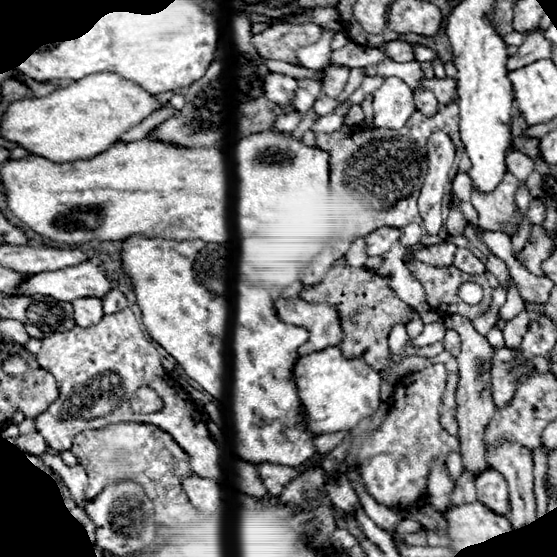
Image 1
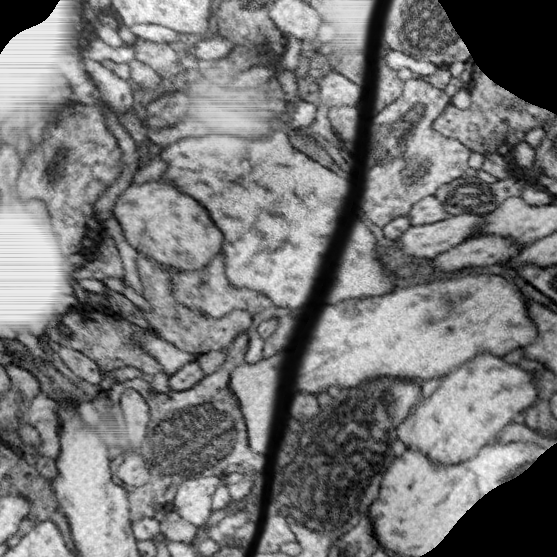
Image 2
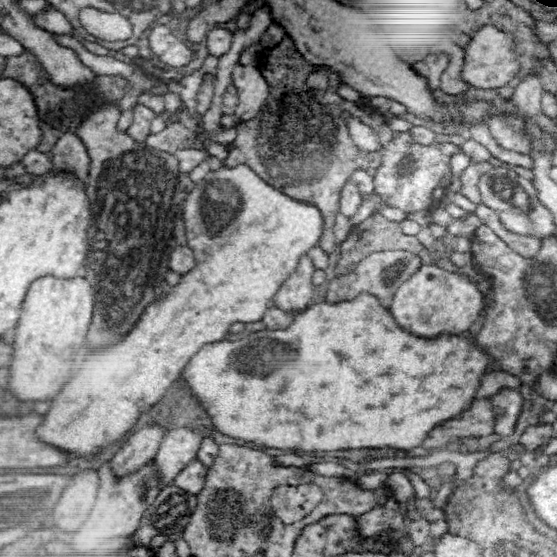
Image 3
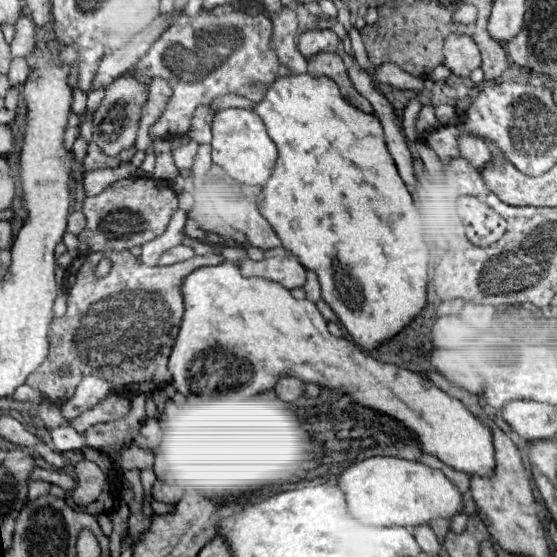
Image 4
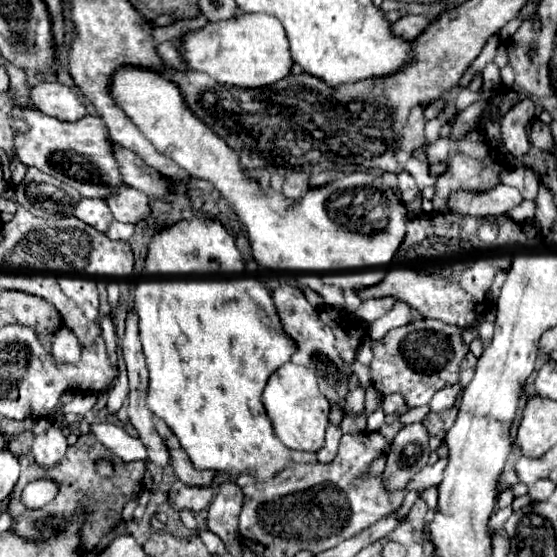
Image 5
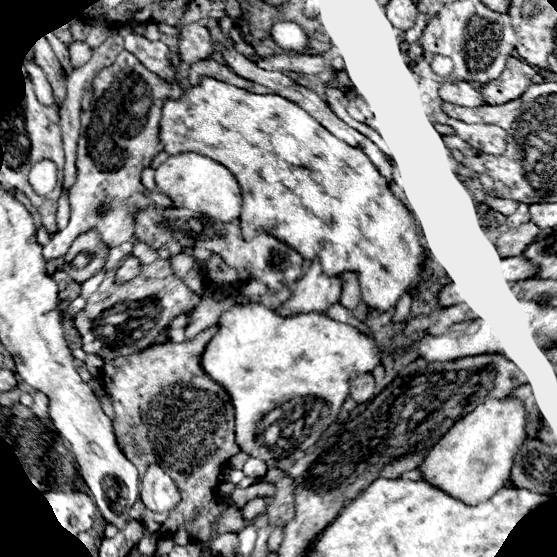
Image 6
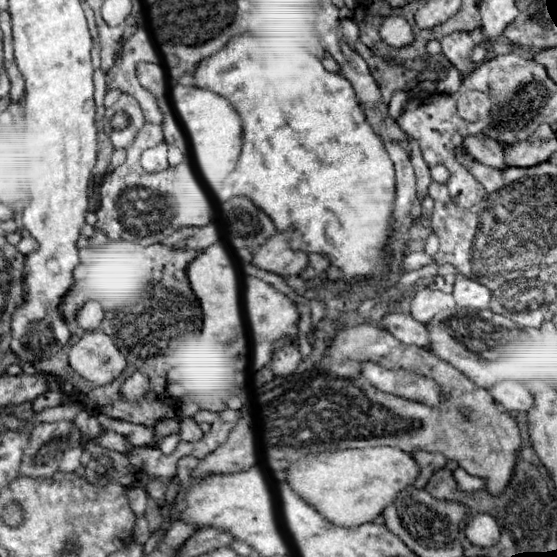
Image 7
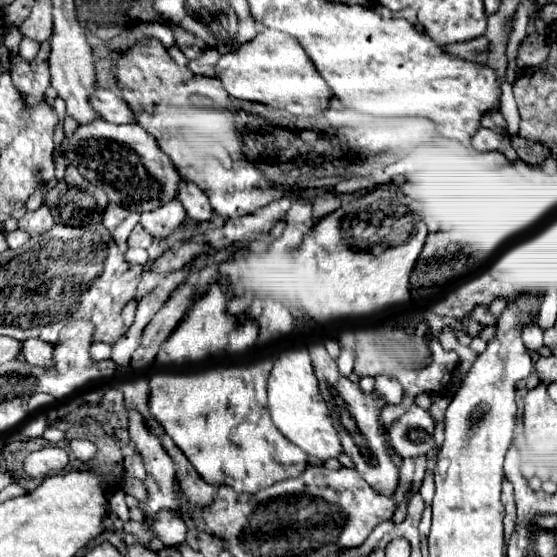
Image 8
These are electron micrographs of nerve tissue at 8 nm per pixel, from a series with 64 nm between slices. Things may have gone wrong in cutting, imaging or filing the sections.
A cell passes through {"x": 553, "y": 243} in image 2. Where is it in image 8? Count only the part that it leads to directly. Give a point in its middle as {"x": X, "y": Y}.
{"x": 115, "y": 110}

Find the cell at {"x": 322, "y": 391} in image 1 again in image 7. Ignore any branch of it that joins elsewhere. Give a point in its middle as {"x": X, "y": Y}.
{"x": 206, "y": 124}

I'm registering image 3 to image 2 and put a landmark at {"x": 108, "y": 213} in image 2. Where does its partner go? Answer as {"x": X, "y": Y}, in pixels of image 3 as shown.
{"x": 476, "y": 286}

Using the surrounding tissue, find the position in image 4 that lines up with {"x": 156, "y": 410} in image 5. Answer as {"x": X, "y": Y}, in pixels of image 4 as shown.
{"x": 367, "y": 113}

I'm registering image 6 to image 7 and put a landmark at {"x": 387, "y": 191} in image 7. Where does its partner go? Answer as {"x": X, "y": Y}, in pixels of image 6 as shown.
{"x": 373, "y": 181}

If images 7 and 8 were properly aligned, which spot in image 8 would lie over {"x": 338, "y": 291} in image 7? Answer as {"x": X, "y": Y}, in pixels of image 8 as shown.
{"x": 239, "y": 254}

